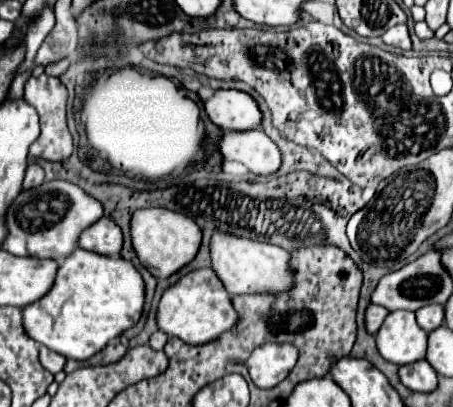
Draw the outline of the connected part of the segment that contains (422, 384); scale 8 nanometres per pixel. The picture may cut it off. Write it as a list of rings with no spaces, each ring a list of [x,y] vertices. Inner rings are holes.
[[[415,361],[411,365],[399,367],[399,379],[411,391],[433,391],[437,387],[437,373],[427,361]]]

